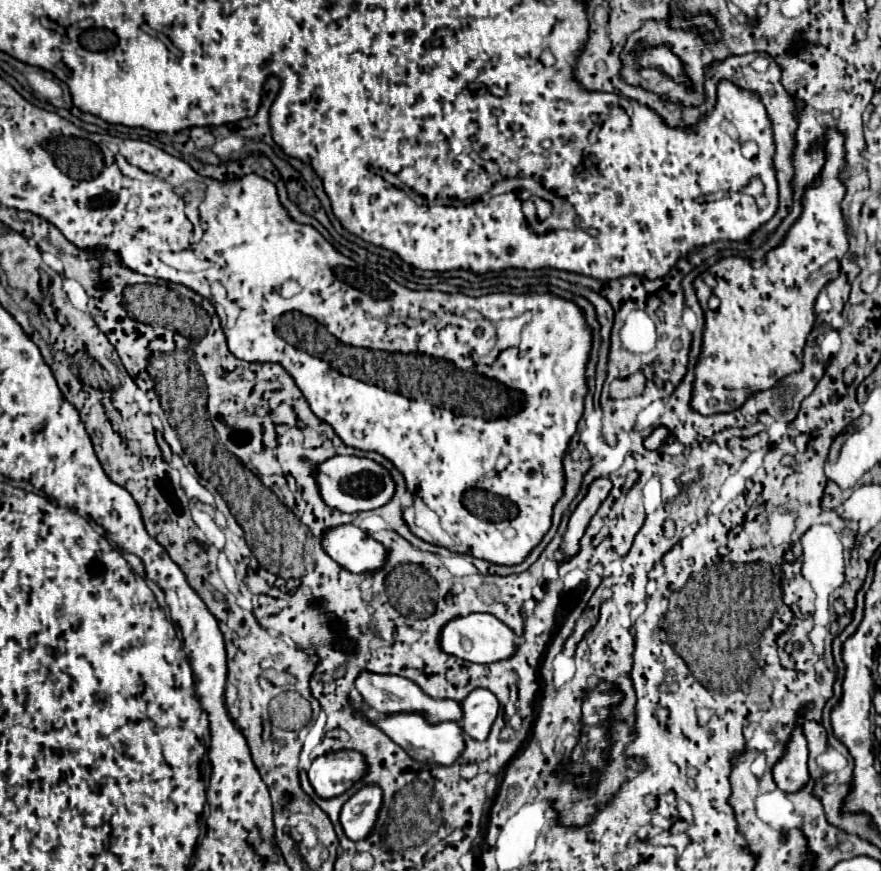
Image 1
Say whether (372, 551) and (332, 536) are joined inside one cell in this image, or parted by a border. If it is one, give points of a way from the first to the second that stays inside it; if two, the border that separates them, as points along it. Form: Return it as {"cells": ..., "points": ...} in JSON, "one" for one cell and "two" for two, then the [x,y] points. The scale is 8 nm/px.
{"cells":"one","points":[[352,541]]}

